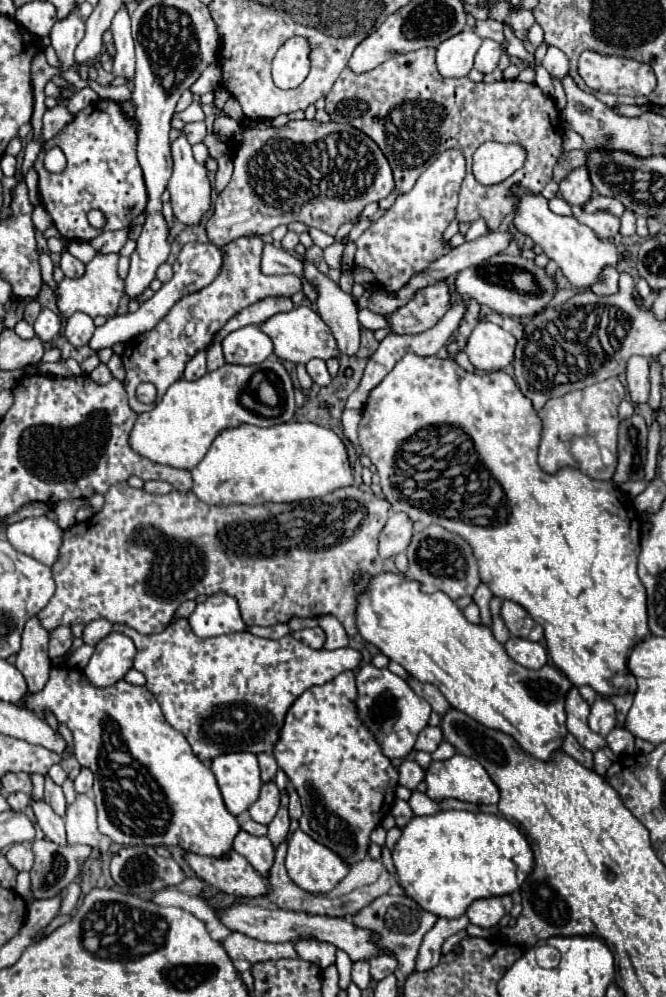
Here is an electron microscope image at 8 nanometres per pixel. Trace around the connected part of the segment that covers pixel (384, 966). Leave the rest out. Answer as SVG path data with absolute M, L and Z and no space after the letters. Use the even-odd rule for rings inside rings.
M377 955L369 963L371 963L371 977L375 981L381 981L383 977L391 975L397 967L397 961L391 955Z

